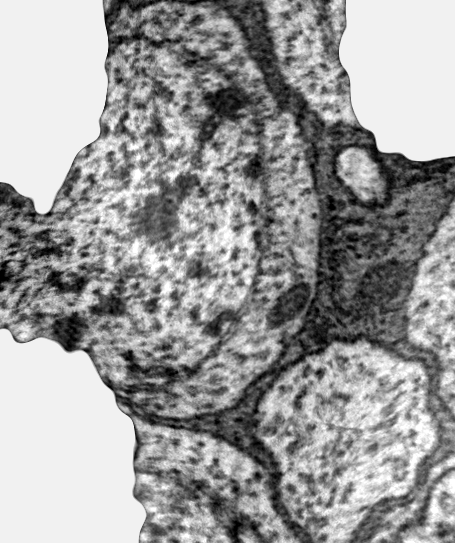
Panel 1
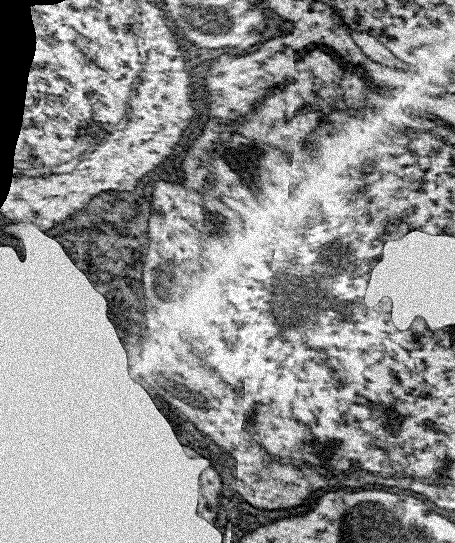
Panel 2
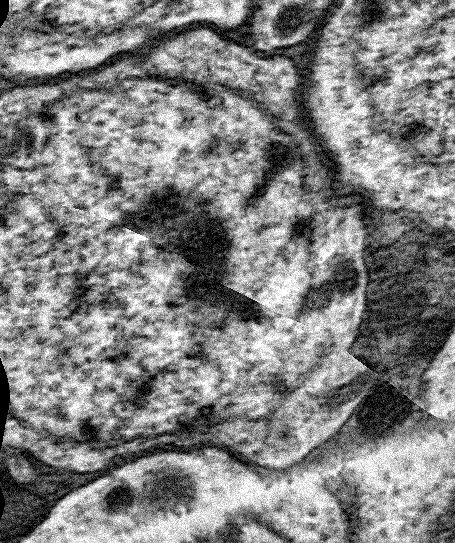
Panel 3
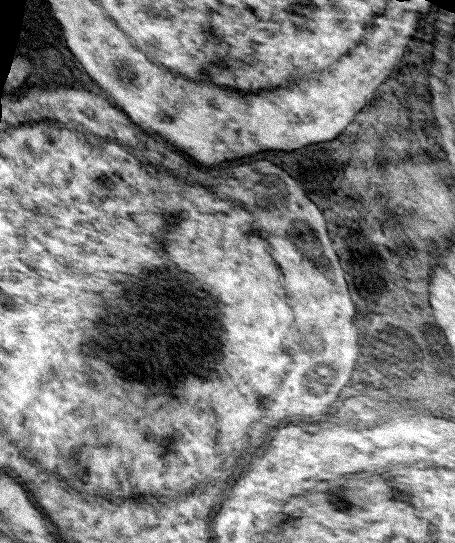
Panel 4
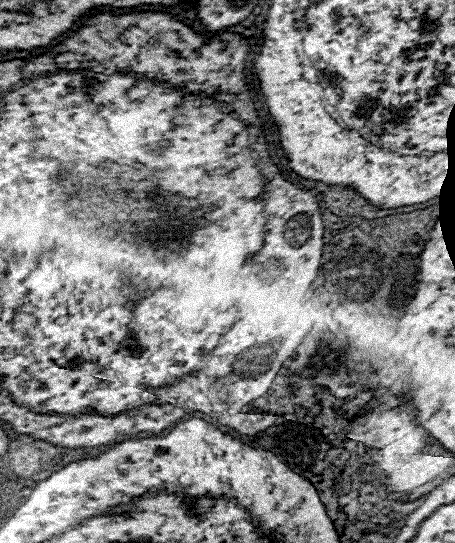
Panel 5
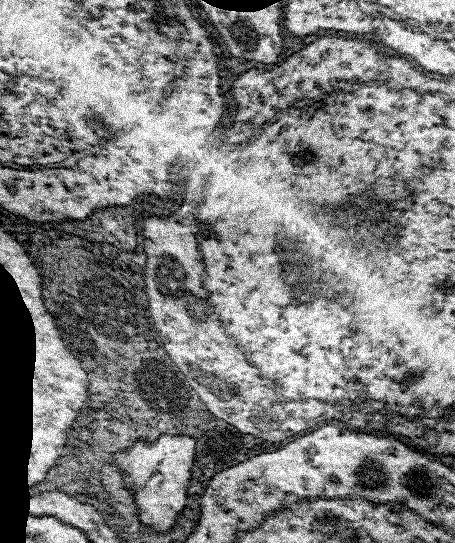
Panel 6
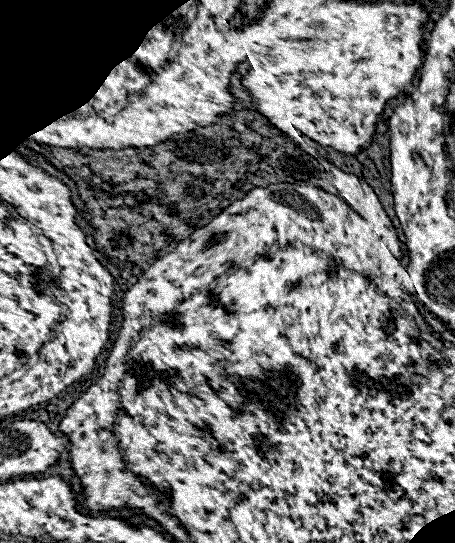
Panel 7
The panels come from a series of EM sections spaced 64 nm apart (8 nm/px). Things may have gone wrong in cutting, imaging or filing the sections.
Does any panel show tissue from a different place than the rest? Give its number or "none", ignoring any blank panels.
none

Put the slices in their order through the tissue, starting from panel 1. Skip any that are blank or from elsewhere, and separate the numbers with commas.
1, 7, 2, 3, 6, 4, 5

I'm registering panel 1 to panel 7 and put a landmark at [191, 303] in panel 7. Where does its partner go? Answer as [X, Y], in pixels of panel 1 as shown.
[256, 194]

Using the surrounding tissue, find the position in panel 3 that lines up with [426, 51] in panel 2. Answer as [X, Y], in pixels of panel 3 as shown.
[100, 14]

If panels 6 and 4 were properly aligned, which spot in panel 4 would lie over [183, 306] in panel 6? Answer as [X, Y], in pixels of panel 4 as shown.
[325, 351]

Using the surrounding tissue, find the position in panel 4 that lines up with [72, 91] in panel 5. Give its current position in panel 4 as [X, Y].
[63, 447]

